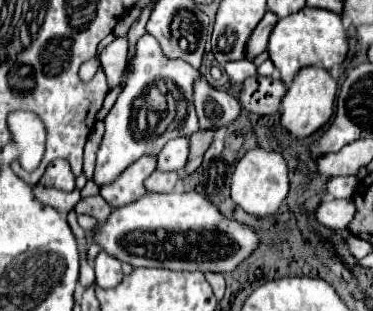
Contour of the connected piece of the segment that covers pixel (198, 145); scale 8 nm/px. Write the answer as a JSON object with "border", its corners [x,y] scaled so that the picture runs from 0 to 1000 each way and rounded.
{"border":[[[550,415],[550,421],[528,421],[517,428],[512,447],[512,492],[507,492],[507,524],[496,537],[496,556],[517,556],[539,518],[544,518],[544,492],[560,479],[560,466],[571,460],[576,441],[576,415]]]}

